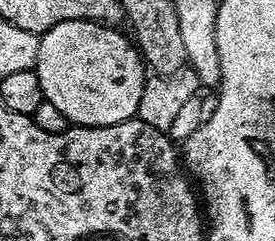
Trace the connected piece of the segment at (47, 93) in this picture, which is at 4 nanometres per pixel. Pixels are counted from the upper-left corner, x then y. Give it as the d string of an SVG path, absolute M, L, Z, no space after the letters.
M61 22L41 35L36 69L43 99L54 104L75 126L111 126L137 115L148 67L138 53L137 45L120 31L101 22Z

